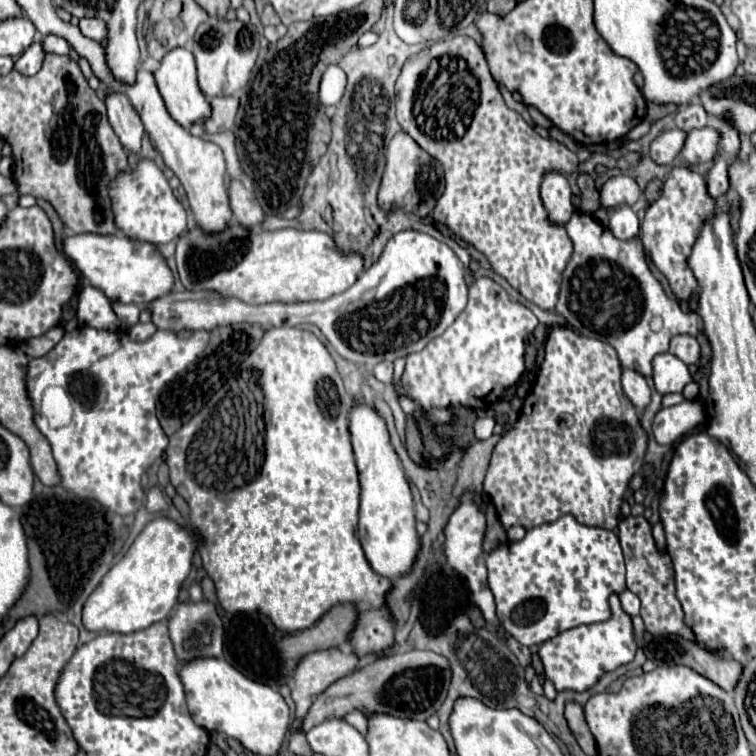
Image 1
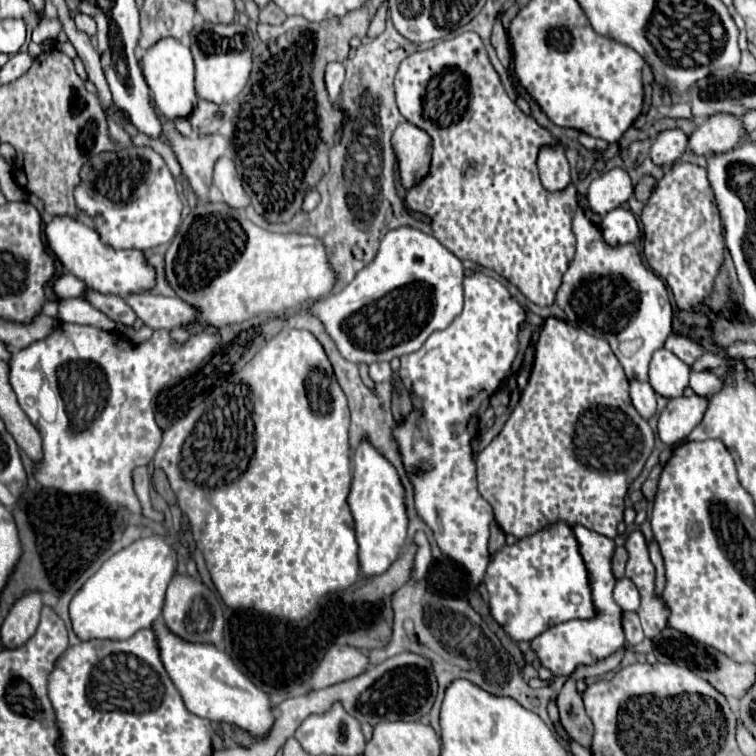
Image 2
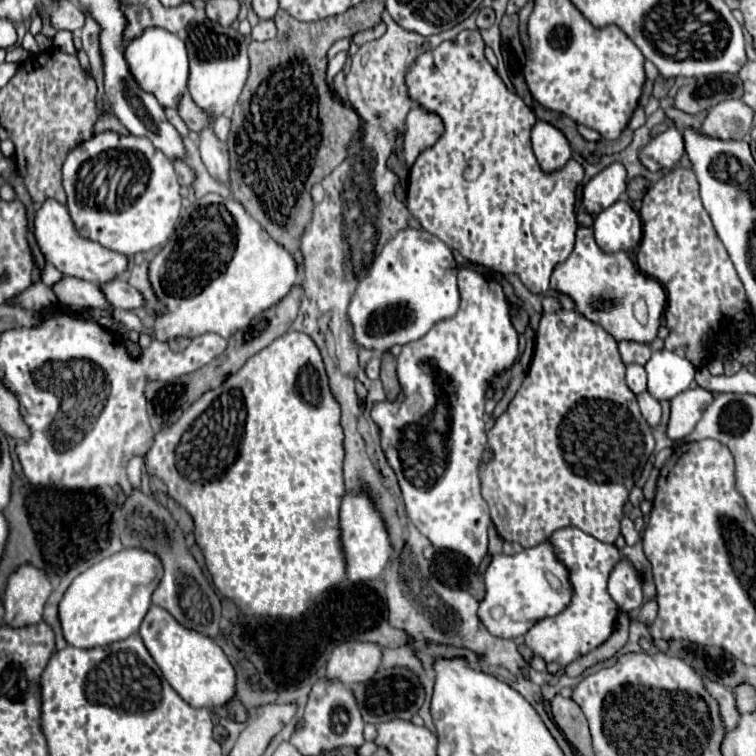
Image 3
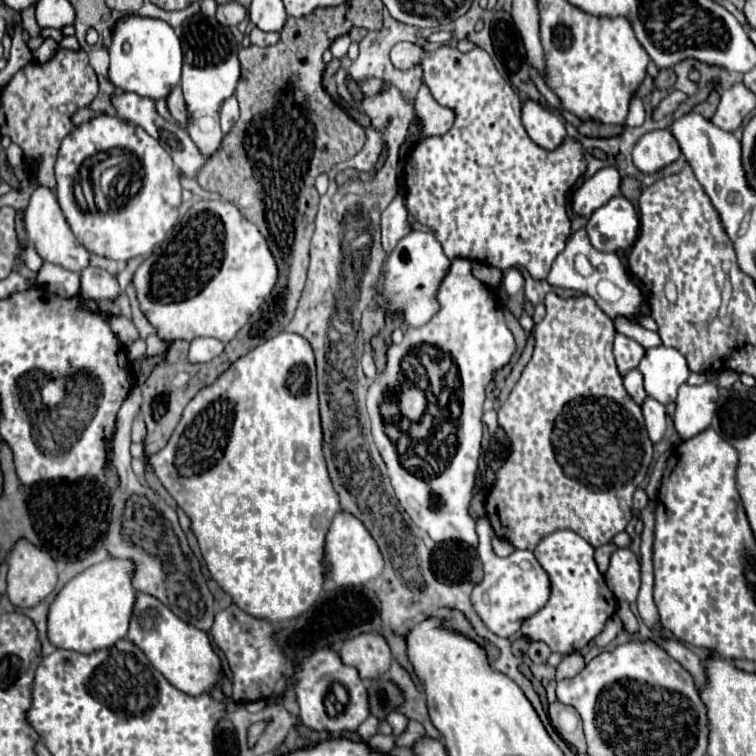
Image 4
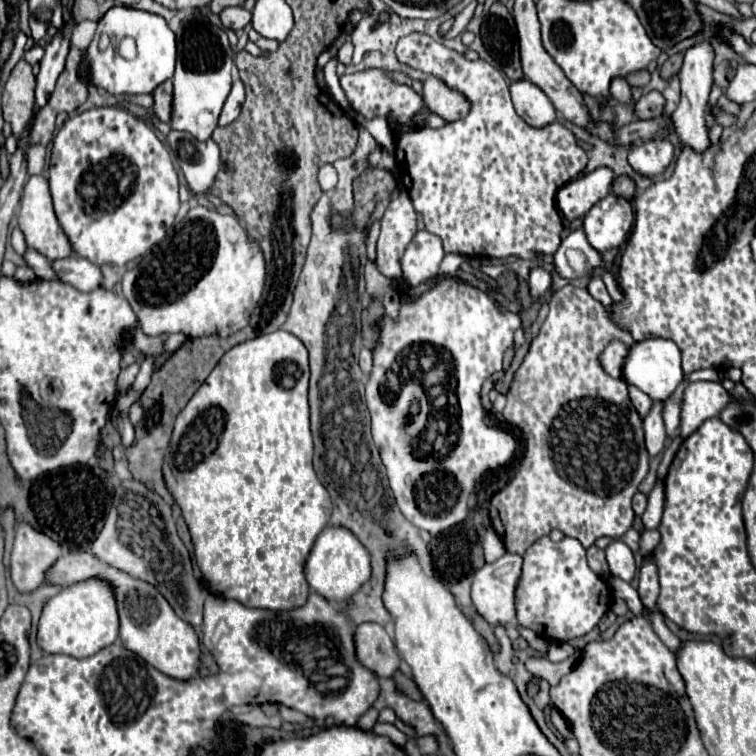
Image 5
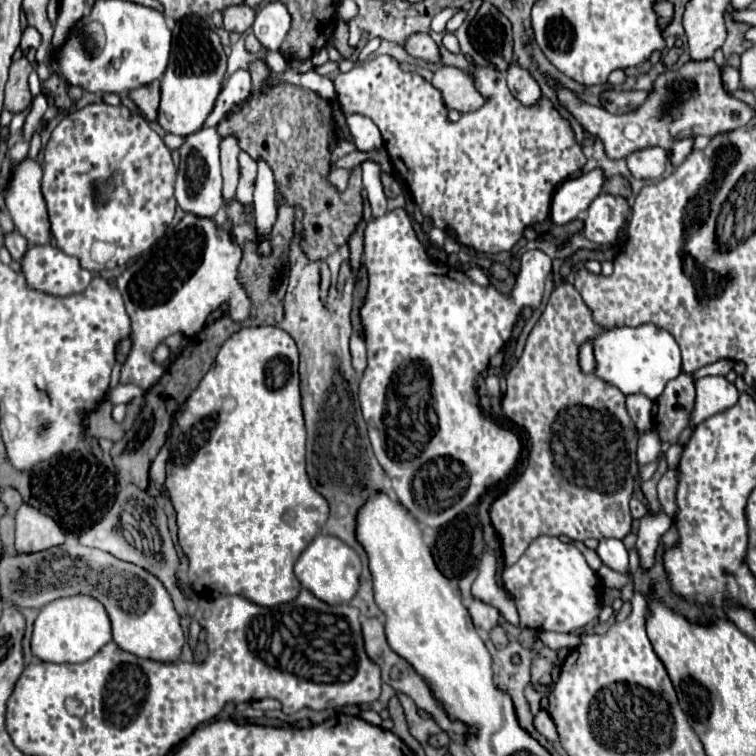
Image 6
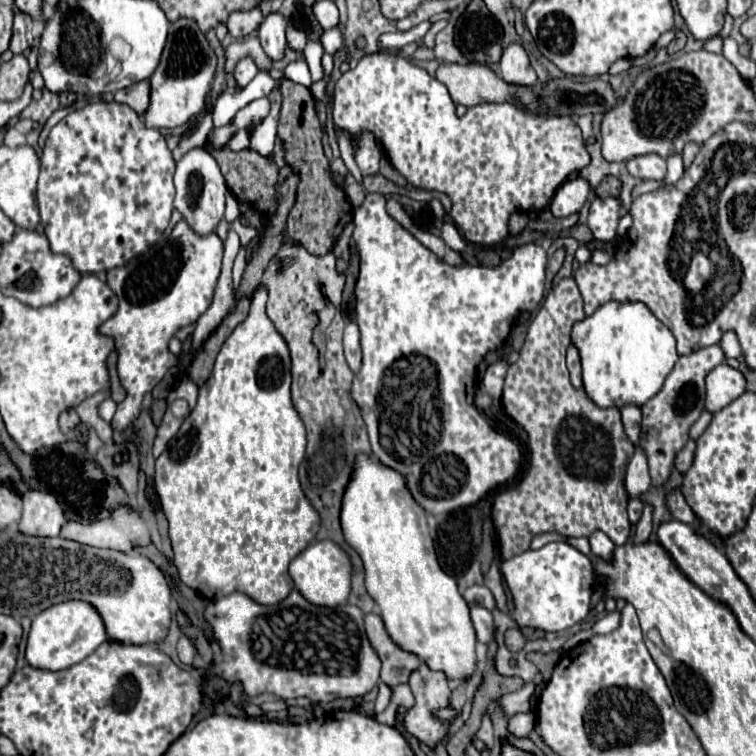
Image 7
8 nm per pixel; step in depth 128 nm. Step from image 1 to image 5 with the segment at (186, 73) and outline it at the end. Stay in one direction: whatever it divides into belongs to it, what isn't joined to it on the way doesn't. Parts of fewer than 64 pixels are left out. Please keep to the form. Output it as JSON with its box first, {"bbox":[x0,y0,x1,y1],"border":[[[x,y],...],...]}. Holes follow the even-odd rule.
{"bbox":[80,6,176,96],"border":[[[114,6],[98,20],[96,36],[90,42],[90,46],[84,52],[84,60],[80,62],[80,78],[88,80],[114,96],[124,94],[150,94],[158,84],[172,78],[176,64],[176,36],[172,30],[168,30],[166,20],[158,14],[126,8],[126,6]],[[106,32],[110,36],[110,46],[100,52],[98,50],[98,36]],[[124,36],[132,36],[136,40],[136,58],[134,60],[122,60],[118,54],[118,42]]]}

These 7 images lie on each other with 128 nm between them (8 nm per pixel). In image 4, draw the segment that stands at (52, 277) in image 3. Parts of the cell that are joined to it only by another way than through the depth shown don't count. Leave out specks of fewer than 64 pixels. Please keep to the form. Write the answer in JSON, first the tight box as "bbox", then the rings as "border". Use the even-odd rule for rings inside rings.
{"bbox":[20,242,42,272],"border":[[[28,242],[20,248],[20,260],[22,260],[22,262],[24,262],[32,272],[38,272],[40,266],[42,266],[42,258],[36,254],[34,246],[28,244]]]}

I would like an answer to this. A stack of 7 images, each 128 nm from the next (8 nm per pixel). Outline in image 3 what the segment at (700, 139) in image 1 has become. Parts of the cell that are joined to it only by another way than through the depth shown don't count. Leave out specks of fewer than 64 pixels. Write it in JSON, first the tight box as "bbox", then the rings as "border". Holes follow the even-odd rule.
{"bbox":[702,100,754,140],"border":[[[724,100],[708,110],[702,132],[720,140],[740,140],[752,128],[754,110],[742,100]]]}

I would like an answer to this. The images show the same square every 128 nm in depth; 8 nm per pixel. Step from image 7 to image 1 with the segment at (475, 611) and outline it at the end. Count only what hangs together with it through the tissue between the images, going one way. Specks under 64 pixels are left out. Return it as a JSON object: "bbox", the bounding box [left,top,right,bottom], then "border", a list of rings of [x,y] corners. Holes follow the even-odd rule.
{"bbox":[486,516,626,646],"border":[[[574,516],[536,526],[520,542],[506,542],[486,556],[488,584],[504,630],[524,646],[534,646],[580,624],[610,618],[608,596],[626,590],[624,556],[618,536],[582,526]]]}

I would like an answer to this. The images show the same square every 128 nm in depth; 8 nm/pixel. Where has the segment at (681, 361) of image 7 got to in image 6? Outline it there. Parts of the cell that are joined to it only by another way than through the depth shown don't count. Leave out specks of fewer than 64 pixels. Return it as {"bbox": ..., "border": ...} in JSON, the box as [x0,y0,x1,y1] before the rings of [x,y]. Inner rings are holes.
{"bbox":[652,372,696,444],"border":[[[680,372],[678,378],[674,378],[666,384],[664,392],[652,404],[652,428],[656,428],[656,434],[660,436],[660,442],[670,442],[670,444],[678,442],[680,432],[690,424],[694,398],[696,398],[694,376],[690,372]]]}

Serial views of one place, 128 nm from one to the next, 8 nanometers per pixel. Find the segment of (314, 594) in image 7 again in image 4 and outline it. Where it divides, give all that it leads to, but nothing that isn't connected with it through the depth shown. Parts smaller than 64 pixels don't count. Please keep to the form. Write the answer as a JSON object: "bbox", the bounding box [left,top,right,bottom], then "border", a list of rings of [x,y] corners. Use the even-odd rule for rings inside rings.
{"bbox":[324,512,384,588],"border":[[[338,512],[330,524],[324,542],[324,564],[326,564],[326,580],[334,582],[340,588],[366,584],[368,580],[380,576],[384,568],[382,554],[372,536],[368,534],[368,530],[364,528],[364,524],[346,512]]]}

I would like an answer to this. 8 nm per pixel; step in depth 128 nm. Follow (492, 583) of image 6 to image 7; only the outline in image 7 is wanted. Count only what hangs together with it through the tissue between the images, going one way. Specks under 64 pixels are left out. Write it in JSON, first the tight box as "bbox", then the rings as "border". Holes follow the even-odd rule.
{"bbox":[464,584,496,610],"border":[[[476,584],[476,586],[466,588],[464,598],[466,598],[466,602],[468,602],[470,606],[472,606],[472,600],[474,600],[474,604],[484,606],[484,608],[488,608],[488,610],[494,610],[494,606],[496,606],[492,592],[490,592],[484,584]]]}

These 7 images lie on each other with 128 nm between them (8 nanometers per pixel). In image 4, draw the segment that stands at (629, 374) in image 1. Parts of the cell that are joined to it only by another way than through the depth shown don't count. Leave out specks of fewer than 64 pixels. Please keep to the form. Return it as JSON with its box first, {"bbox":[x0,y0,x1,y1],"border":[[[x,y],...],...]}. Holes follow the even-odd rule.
{"bbox":[642,398,666,444],"border":[[[646,398],[646,402],[642,404],[642,412],[644,412],[648,436],[650,436],[652,444],[658,444],[662,440],[664,432],[666,432],[666,412],[664,412],[664,404],[660,404],[654,398]]]}

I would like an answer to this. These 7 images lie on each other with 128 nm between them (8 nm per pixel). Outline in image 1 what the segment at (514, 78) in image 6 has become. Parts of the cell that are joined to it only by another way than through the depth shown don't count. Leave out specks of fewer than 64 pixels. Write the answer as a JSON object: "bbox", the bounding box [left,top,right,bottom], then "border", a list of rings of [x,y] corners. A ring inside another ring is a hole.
{"bbox":[540,170,574,224],"border":[[[556,170],[546,172],[540,192],[542,192],[542,200],[550,220],[554,224],[566,224],[574,212],[574,206],[570,202],[572,192],[570,192],[566,176]]]}

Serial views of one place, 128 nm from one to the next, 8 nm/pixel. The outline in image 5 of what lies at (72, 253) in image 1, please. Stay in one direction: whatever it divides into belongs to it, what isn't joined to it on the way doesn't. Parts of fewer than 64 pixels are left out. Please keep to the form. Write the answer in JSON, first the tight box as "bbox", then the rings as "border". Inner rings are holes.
{"bbox":[18,174,72,260],"border":[[[42,174],[30,176],[28,182],[24,184],[24,192],[20,198],[20,214],[18,214],[18,226],[24,232],[24,238],[28,242],[30,248],[38,250],[40,254],[44,254],[50,260],[56,258],[66,258],[72,254],[70,242],[66,238],[66,234],[62,232],[58,218],[54,216],[54,208],[52,208],[52,196],[50,196],[50,188],[48,188],[48,180]]]}

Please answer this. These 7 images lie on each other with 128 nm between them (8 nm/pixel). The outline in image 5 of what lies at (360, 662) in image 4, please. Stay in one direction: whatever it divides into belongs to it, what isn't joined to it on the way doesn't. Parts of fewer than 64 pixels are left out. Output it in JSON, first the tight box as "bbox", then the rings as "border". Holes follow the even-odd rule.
{"bbox":[354,622,400,678],"border":[[[364,622],[356,626],[354,640],[358,660],[380,678],[392,678],[400,670],[400,656],[396,646],[380,624]]]}

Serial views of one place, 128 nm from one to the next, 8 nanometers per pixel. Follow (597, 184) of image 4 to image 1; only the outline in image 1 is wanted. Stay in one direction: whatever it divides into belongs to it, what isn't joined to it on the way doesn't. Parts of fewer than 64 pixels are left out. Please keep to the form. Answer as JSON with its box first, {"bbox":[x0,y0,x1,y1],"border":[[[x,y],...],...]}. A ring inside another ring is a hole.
{"bbox":[600,174,642,208],"border":[[[620,174],[612,176],[600,188],[600,206],[602,208],[616,208],[616,206],[632,206],[642,196],[636,180],[632,176]]]}

